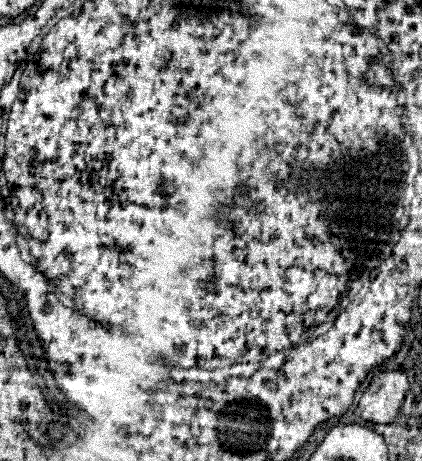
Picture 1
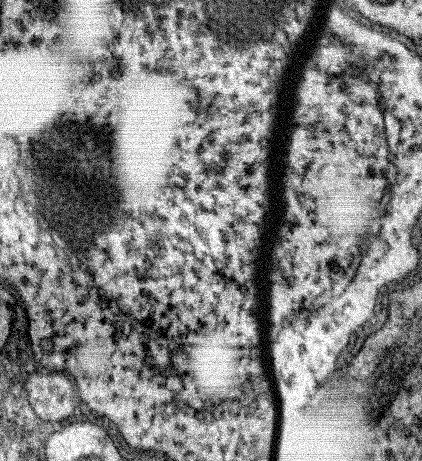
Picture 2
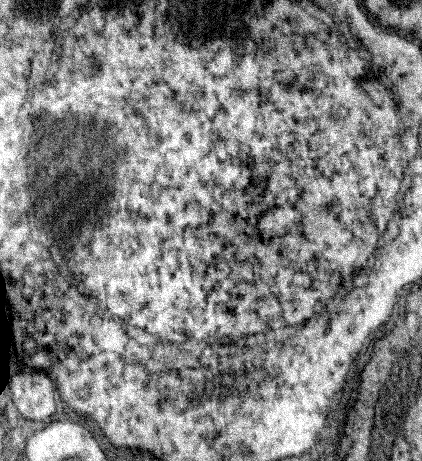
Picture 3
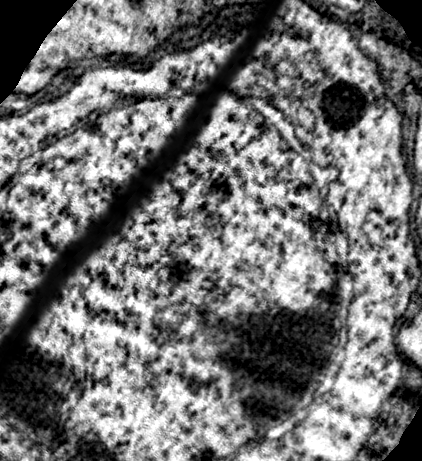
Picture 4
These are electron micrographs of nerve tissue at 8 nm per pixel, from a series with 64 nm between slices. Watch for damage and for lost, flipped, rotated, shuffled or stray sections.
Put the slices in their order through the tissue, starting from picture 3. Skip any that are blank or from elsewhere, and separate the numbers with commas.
3, 2, 4, 1

